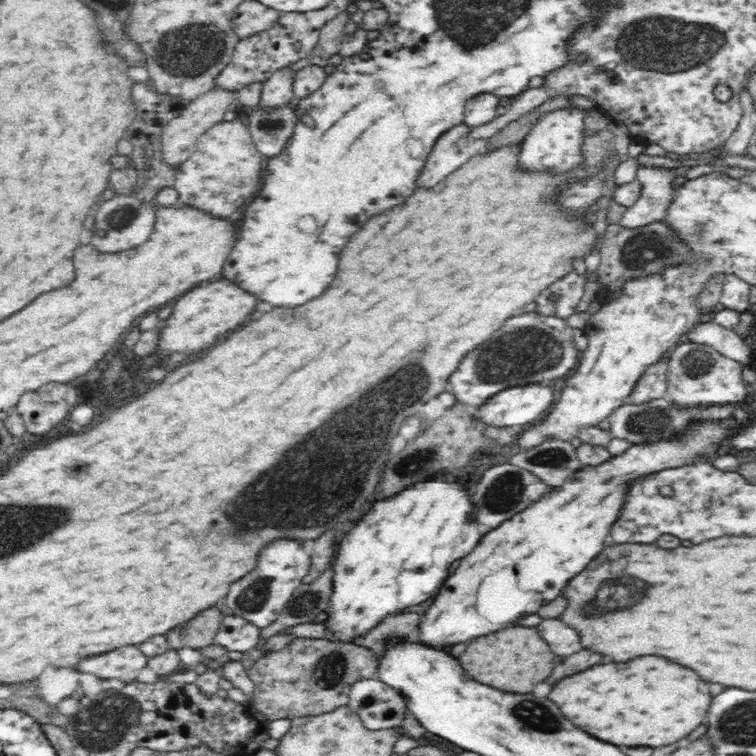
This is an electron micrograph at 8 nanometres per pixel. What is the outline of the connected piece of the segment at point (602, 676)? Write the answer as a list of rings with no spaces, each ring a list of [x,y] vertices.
[[[658,656],[634,662],[596,664],[584,672],[562,678],[548,694],[560,712],[580,730],[614,742],[616,746],[666,746],[688,736],[710,706],[708,684],[692,670]]]

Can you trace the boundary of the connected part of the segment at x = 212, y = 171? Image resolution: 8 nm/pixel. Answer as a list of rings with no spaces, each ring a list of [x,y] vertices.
[[[239,118],[209,128],[197,138],[195,151],[180,165],[175,184],[188,209],[208,217],[228,218],[260,189],[264,156],[258,152],[249,128]]]

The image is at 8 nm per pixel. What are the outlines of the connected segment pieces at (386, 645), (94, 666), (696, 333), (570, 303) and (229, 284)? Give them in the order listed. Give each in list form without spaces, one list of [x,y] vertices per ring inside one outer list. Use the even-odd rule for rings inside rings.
[[[398,612],[391,614],[378,624],[377,628],[368,632],[364,638],[358,638],[355,645],[370,649],[379,661],[384,658],[385,652],[396,643],[418,643],[418,622],[420,612]]]
[[[122,646],[108,654],[82,658],[76,664],[76,670],[102,680],[120,678],[124,682],[132,682],[138,676],[138,672],[147,665],[146,660],[149,659],[136,646]]]
[[[714,321],[700,322],[688,331],[683,338],[688,343],[708,345],[715,348],[720,354],[745,365],[750,364],[754,359],[754,353],[746,345],[744,337]]]
[[[570,273],[568,277],[550,285],[537,298],[537,311],[547,317],[566,319],[572,316],[584,296],[585,279],[583,275]]]
[[[221,276],[220,280],[216,278],[214,282],[194,287],[178,298],[165,326],[159,350],[156,352],[157,362],[176,356],[174,352],[202,350],[204,346],[217,342],[217,337],[224,336],[228,330],[236,330],[249,320],[250,314],[260,304],[258,296],[242,283],[237,282],[236,278],[232,280],[222,280],[222,278],[224,277]]]

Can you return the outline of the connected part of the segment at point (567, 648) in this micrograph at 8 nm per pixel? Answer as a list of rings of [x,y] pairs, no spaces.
[[[561,618],[543,619],[535,627],[542,638],[546,638],[550,648],[560,656],[574,654],[582,648],[582,636],[578,636],[576,629],[566,624]]]

